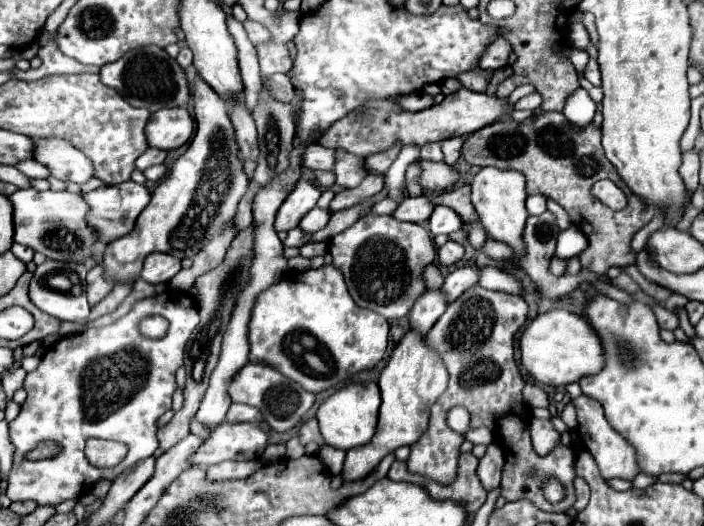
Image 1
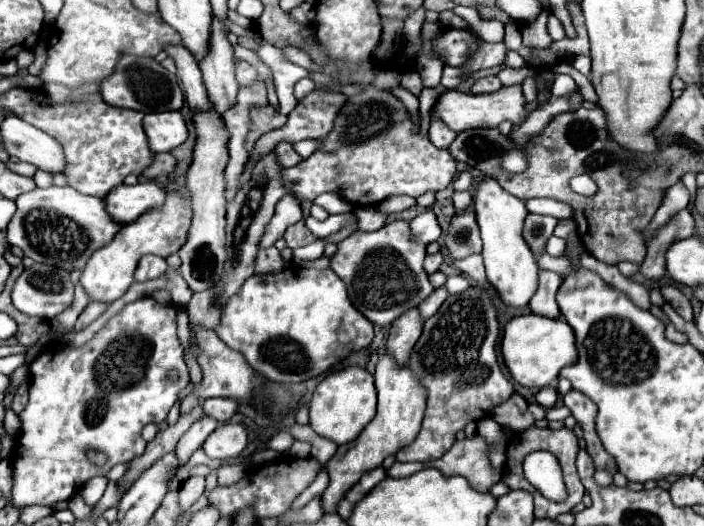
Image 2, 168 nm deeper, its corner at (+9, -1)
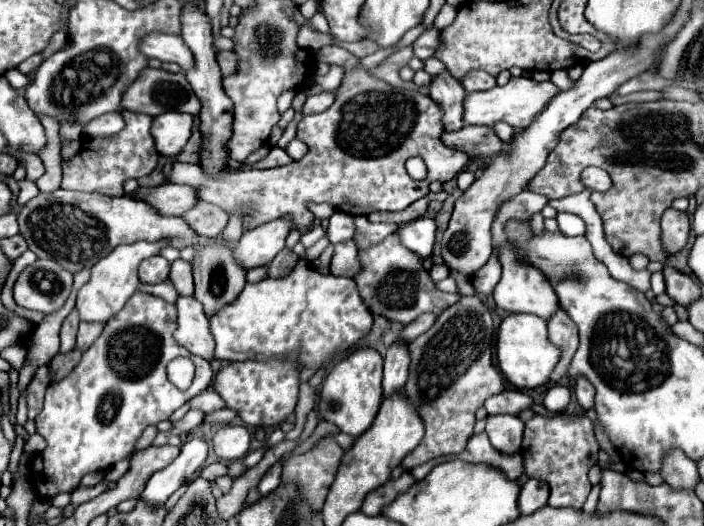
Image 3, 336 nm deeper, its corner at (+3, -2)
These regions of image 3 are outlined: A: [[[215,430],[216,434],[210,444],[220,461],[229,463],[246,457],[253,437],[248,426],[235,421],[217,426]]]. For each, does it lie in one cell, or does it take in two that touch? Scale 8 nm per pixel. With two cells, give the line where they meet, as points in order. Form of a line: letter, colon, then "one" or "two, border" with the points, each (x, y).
A: one

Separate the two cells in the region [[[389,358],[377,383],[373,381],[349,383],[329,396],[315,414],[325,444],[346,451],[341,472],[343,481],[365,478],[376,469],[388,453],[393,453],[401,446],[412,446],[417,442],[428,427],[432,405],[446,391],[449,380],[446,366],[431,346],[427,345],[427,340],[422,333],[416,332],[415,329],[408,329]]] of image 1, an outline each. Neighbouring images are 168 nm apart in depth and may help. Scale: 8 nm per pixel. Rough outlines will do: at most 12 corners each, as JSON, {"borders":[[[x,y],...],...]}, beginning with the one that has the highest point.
{"borders":[[[408,329],[377,382],[369,444],[346,451],[343,481],[361,480],[429,424],[449,375]],[[349,383],[315,414],[325,444],[345,451],[375,434],[380,389]]]}

